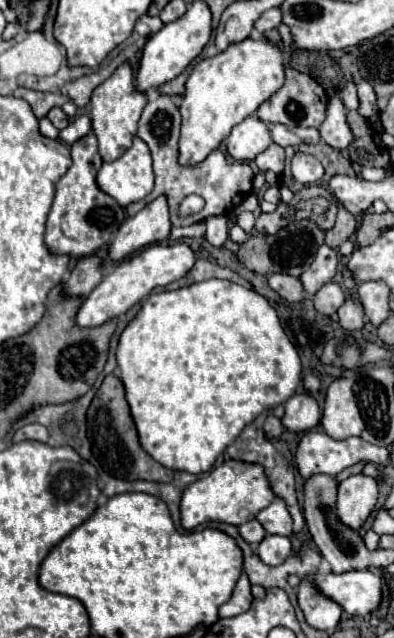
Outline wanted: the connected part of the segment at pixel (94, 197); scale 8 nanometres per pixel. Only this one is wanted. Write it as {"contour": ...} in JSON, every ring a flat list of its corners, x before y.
{"contour":[[93,133,71,145,71,157,73,163,69,171,57,181,53,207,47,217,45,245,53,255,69,255,73,259,81,259,95,255,97,249,113,239,115,231,125,221,125,209,119,207,117,201,103,193,95,183,95,175,103,161,97,153,97,139]]}

